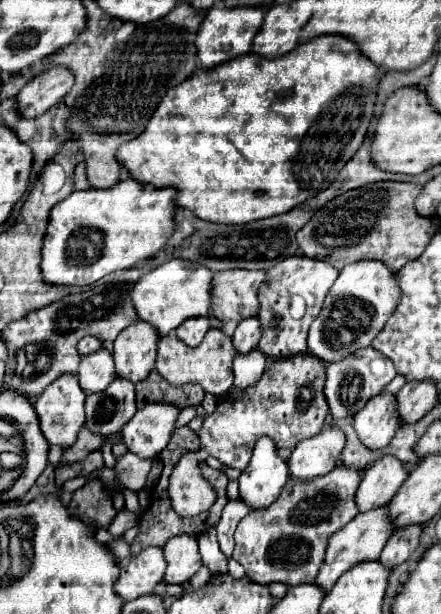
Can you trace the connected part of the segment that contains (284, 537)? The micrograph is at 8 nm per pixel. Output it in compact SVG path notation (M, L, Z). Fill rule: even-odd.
M337 464L329 474L317 476L309 482L289 480L285 484L281 496L269 508L253 510L249 516L245 516L239 522L239 526L235 530L233 558L247 570L247 576L251 580L257 580L261 584L271 584L271 582L287 584L289 582L291 586L295 586L295 584L315 582L315 576L325 560L329 536L335 534L337 530L341 530L345 524L349 524L359 514L357 504L355 504L355 492L357 492L361 478L363 478L363 470L349 468L345 464Z

